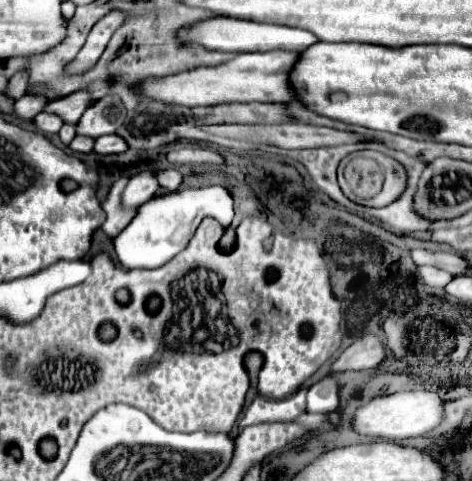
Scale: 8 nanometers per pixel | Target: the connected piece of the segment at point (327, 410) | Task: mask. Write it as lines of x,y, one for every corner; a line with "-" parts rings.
327,374
315,382
307,393
307,412
312,414
330,414
339,408
339,384
335,374

